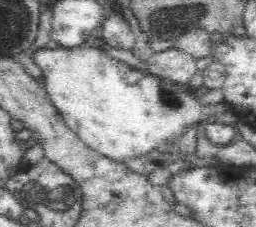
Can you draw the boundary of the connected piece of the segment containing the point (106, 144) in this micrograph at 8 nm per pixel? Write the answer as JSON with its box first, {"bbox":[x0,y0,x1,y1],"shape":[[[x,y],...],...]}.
{"bbox":[33,43,202,161],"shape":[[[85,43],[70,48],[44,47],[35,49],[33,61],[41,68],[44,91],[51,98],[67,127],[76,133],[85,145],[105,157],[125,161],[144,157],[153,150],[161,152],[161,145],[165,140],[176,136],[183,126],[199,121],[202,114],[199,100],[190,94],[187,87],[132,67],[126,61],[109,56],[103,47],[91,47]]]}

